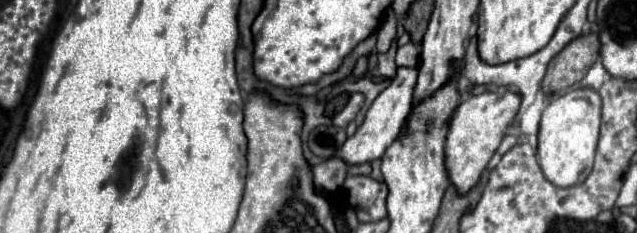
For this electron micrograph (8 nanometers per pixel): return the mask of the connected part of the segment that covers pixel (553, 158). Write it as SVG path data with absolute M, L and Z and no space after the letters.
M580 86L564 96L552 100L540 122L538 134L538 160L544 176L562 188L580 184L592 170L596 144L598 144L598 128L600 128L600 96L594 88Z

